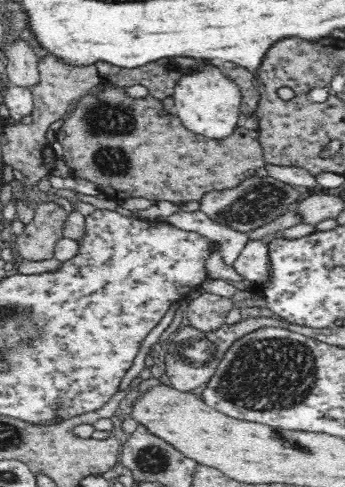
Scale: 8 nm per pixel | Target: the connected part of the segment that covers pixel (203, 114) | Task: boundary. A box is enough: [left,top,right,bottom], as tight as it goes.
[173,60,242,139]

